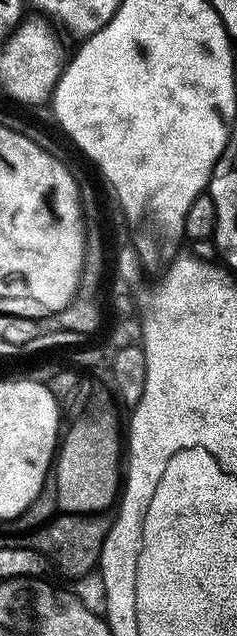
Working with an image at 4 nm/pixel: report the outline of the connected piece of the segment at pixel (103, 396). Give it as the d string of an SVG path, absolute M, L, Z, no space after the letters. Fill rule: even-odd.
M92 387L88 391L87 407L76 420L66 425L53 461L55 500L59 503L58 511L63 514L106 513L107 507L116 503L121 492L121 457L125 448L121 443L121 432L119 436L119 412L111 405L112 393L99 388Z

